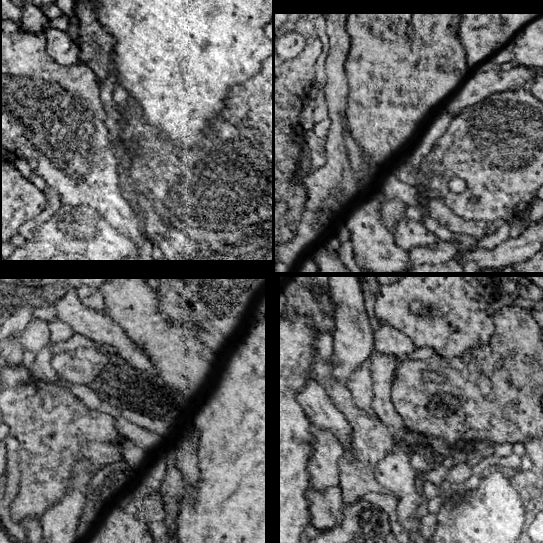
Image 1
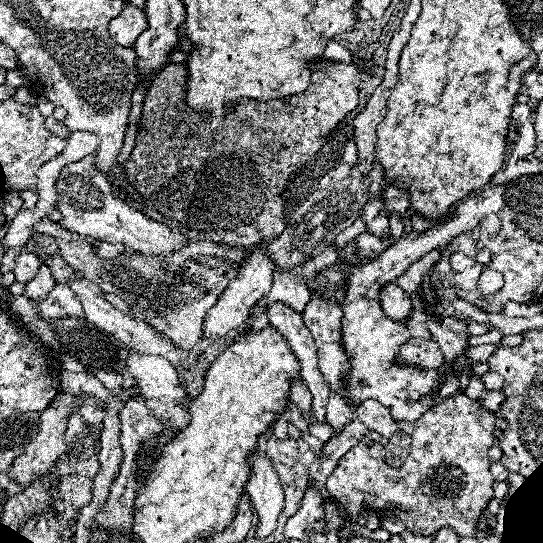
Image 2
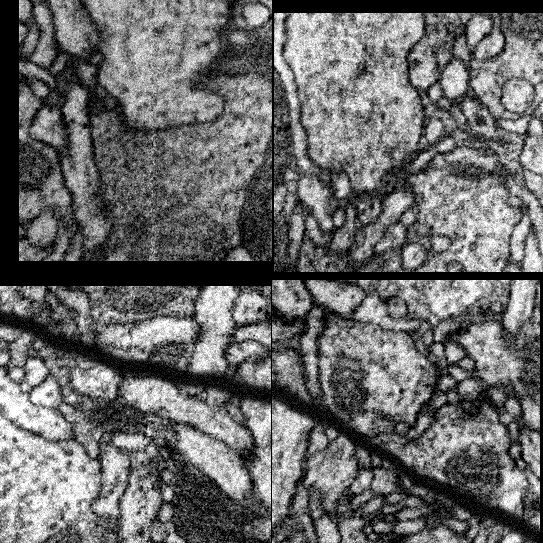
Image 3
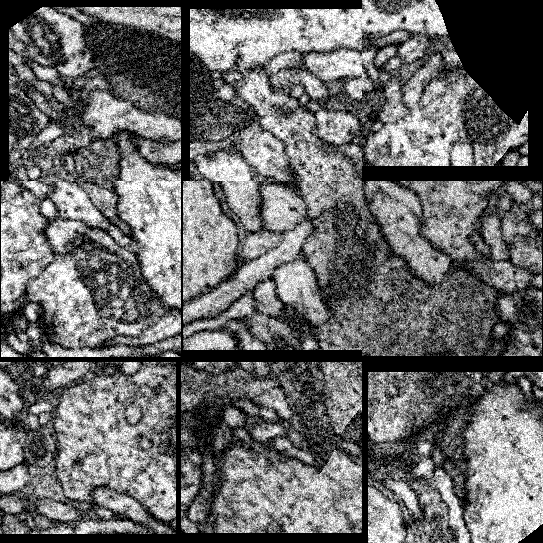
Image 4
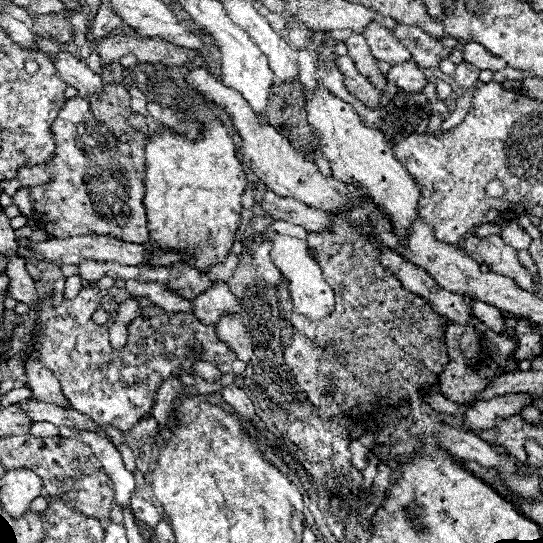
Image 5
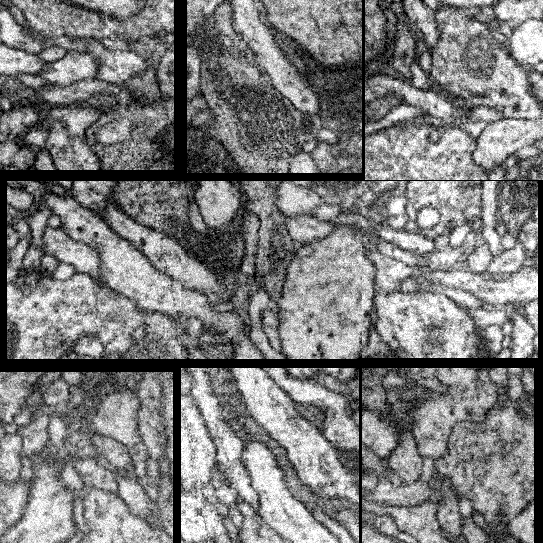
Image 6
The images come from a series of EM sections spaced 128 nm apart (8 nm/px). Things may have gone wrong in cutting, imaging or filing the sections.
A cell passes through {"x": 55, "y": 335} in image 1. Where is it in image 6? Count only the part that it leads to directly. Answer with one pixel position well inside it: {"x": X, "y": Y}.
{"x": 129, "y": 489}

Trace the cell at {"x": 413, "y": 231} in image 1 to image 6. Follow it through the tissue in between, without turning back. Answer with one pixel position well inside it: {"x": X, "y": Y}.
{"x": 293, "y": 200}

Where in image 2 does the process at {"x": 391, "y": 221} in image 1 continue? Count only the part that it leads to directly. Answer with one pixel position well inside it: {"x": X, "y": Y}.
{"x": 411, "y": 281}

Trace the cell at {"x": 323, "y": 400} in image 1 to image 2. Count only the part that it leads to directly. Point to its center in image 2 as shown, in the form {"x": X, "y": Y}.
{"x": 267, "y": 496}

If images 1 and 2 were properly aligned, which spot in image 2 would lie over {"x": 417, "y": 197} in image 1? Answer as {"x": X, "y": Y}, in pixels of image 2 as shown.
{"x": 433, "y": 283}

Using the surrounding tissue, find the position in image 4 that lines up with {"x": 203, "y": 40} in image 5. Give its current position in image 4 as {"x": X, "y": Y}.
{"x": 163, "y": 125}

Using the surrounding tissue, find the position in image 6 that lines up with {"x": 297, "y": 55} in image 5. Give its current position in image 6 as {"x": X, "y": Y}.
{"x": 207, "y": 464}

